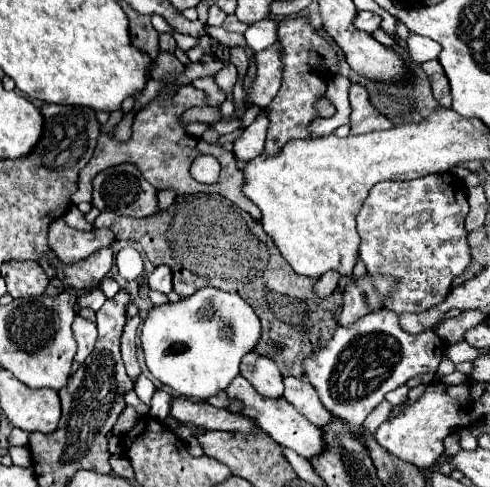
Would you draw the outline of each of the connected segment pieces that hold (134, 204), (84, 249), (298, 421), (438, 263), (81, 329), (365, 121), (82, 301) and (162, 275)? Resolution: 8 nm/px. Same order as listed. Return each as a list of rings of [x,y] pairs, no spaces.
[[[132,164],[104,170],[94,178],[94,208],[144,218],[156,210],[156,190]]]
[[[58,218],[50,224],[48,230],[48,246],[54,252],[60,252],[60,260],[64,264],[76,264],[96,250],[110,246],[114,240],[114,234],[106,228],[94,228],[90,232],[82,232],[76,228],[70,228],[64,218]]]
[[[238,376],[238,378],[234,378],[234,382],[230,382],[230,386],[226,390],[222,390],[222,394],[216,394],[214,398],[210,398],[210,404],[216,406],[216,408],[228,408],[232,398],[242,400],[242,404],[244,404],[242,416],[248,416],[248,418],[256,420],[258,426],[268,436],[272,436],[280,446],[286,446],[286,448],[294,450],[298,456],[302,456],[306,460],[316,458],[318,454],[322,454],[322,446],[324,446],[322,428],[314,426],[310,420],[306,420],[302,414],[298,414],[298,410],[294,410],[294,406],[290,406],[290,402],[286,402],[284,398],[278,398],[278,400],[264,398],[252,388],[252,384],[244,376]]]
[[[438,172],[426,174],[414,180],[390,180],[378,182],[368,198],[364,200],[360,212],[356,214],[356,230],[362,238],[360,244],[360,260],[364,262],[366,270],[372,276],[388,274],[394,278],[394,290],[390,296],[382,300],[384,310],[402,314],[402,312],[424,312],[436,304],[440,304],[452,286],[452,280],[458,278],[472,262],[470,246],[468,246],[468,232],[464,228],[464,220],[468,214],[468,200],[466,200],[466,186],[464,182],[452,172]]]
[[[76,316],[74,324],[72,324],[72,330],[74,330],[76,344],[78,344],[74,362],[82,364],[86,360],[86,356],[94,350],[94,344],[96,344],[96,324],[90,322],[90,320],[86,320],[86,318]]]
[[[360,84],[350,86],[350,104],[350,134],[364,134],[392,126],[392,122],[386,116],[376,112],[376,108],[368,100],[368,92]]]
[[[94,288],[87,291],[83,295],[77,298],[77,304],[80,308],[91,308],[94,311],[98,311],[104,302],[106,302],[106,297],[99,288]]]
[[[158,266],[150,276],[148,276],[148,286],[150,290],[158,290],[162,294],[172,292],[172,272],[168,266]]]

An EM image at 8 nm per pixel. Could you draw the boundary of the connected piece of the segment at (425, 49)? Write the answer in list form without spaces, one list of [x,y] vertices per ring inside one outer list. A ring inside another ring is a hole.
[[[412,32],[406,38],[406,48],[408,48],[408,54],[412,56],[412,60],[418,64],[422,64],[426,60],[436,60],[440,54],[440,46],[436,42],[432,42],[426,36],[412,34]]]

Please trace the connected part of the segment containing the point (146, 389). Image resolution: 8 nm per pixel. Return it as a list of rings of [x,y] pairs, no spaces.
[[[140,374],[134,392],[138,394],[138,398],[140,398],[146,406],[150,406],[150,400],[152,400],[152,394],[154,394],[154,384],[152,384],[144,374]]]

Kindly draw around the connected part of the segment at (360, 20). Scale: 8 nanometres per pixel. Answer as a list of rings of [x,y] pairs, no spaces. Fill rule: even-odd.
[[[358,12],[354,24],[356,24],[358,30],[364,30],[364,32],[370,32],[372,34],[374,30],[380,28],[382,16],[380,14],[374,14],[374,12]]]

